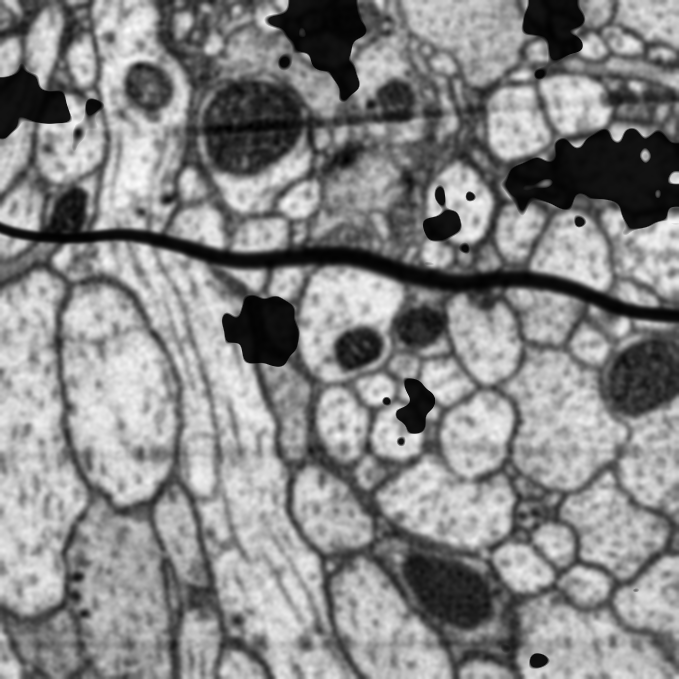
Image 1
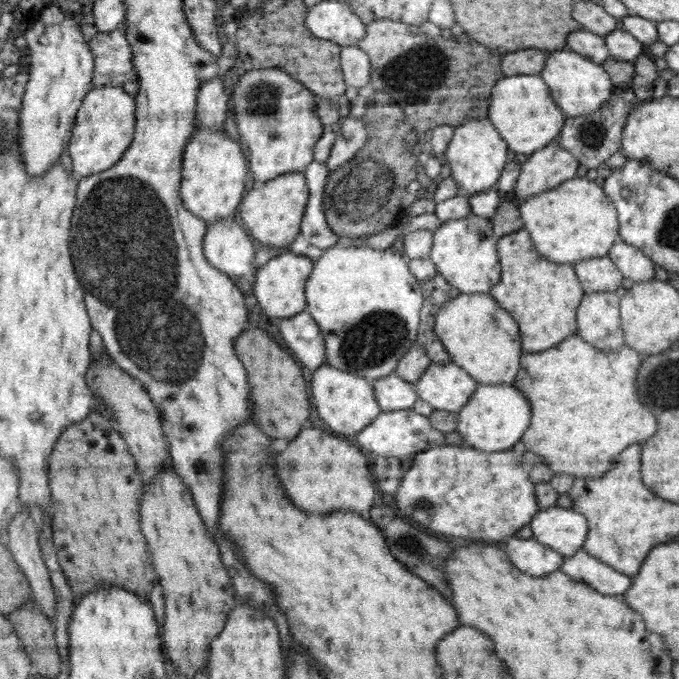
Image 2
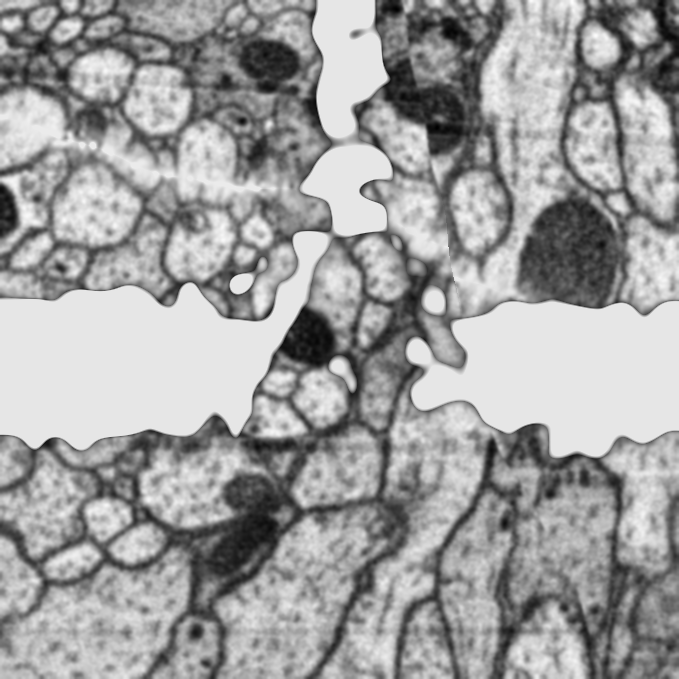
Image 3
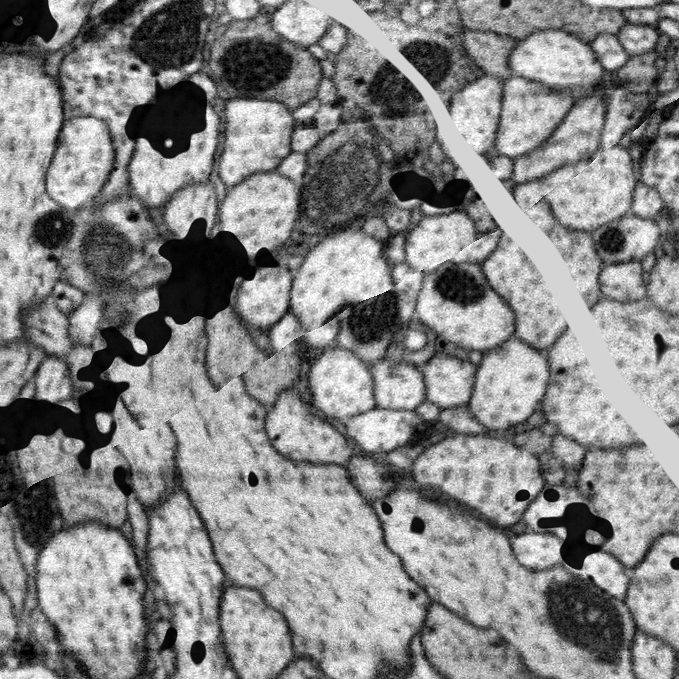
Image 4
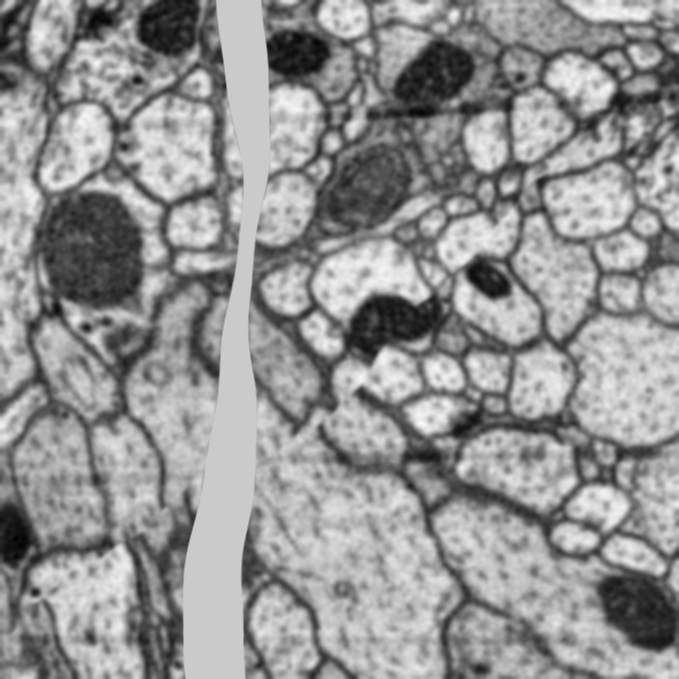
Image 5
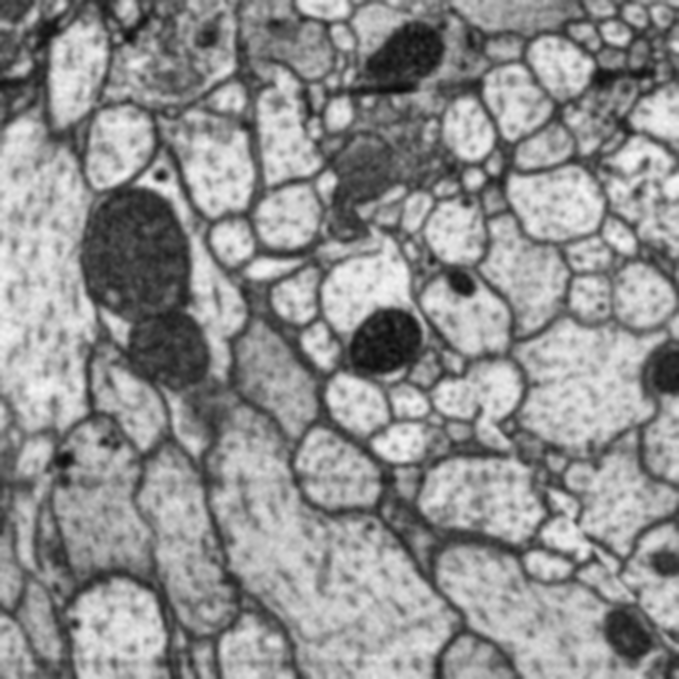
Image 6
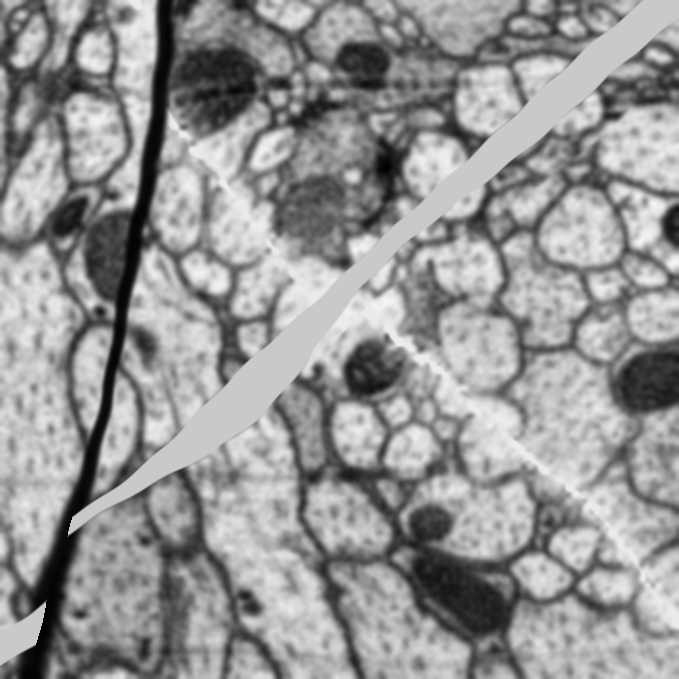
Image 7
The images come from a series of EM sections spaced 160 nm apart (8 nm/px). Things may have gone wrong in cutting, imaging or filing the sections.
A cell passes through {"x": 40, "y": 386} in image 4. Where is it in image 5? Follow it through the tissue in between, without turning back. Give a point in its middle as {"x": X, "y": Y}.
{"x": 8, "y": 428}

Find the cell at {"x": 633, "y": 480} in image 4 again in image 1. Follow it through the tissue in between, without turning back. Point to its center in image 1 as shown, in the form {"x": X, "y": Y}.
{"x": 612, "y": 532}

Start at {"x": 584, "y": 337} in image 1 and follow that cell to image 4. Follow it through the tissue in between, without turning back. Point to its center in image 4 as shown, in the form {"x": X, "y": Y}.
{"x": 624, "y": 282}

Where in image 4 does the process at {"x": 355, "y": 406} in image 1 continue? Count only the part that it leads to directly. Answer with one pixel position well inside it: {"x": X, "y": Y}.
{"x": 340, "y": 385}

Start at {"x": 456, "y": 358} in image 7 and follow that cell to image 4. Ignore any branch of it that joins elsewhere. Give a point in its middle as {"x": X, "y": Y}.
{"x": 455, "y": 299}

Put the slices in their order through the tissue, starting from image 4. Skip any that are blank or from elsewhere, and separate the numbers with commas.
4, 5, 6, 2, 3, 7, 1

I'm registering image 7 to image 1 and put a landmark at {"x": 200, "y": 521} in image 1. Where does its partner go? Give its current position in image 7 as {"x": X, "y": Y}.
{"x": 209, "y": 534}

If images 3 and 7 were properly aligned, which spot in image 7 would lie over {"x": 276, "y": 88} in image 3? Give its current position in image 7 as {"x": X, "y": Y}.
{"x": 364, "y": 84}

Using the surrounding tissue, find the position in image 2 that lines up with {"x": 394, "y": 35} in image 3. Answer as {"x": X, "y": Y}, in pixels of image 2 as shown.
{"x": 287, "y": 48}

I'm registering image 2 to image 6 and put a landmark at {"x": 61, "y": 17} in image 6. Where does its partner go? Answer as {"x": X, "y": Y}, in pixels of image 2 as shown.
{"x": 51, "y": 4}

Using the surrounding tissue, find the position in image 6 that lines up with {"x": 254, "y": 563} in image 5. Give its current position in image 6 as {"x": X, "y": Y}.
{"x": 224, "y": 586}

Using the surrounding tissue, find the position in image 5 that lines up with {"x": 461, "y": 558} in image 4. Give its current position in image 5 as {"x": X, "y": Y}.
{"x": 497, "y": 542}

